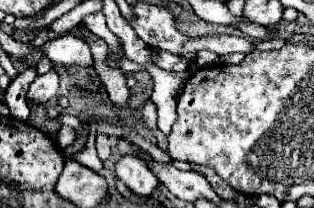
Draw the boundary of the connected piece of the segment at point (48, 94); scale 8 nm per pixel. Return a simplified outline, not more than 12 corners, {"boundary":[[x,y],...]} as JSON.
{"boundary":[[55,69],[37,75],[29,85],[27,99],[47,103],[59,91]]}

